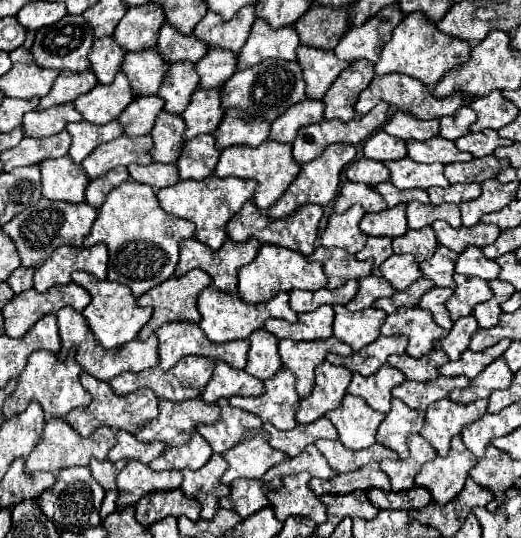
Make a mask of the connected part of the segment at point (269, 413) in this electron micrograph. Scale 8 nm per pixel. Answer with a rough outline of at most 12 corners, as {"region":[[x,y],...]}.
{"region":[[281,367],[259,397],[231,397],[281,431],[297,425],[295,375]]}

